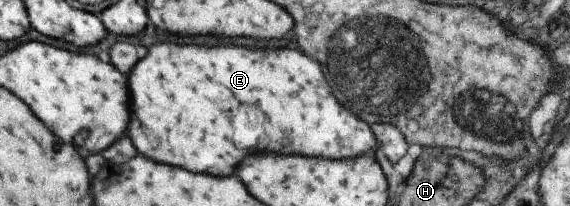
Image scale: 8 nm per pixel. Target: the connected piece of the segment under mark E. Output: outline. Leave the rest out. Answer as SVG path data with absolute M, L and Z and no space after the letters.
M151 45L143 59L127 75L129 123L127 137L137 153L183 167L193 173L231 175L233 167L249 151L273 151L283 155L315 155L327 159L372 154L377 141L370 125L349 113L330 92L319 64L301 51L245 49L231 45Z

